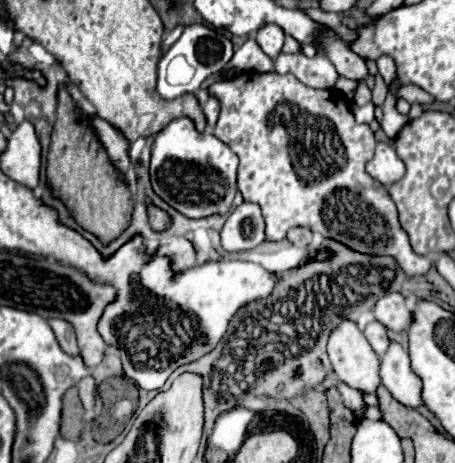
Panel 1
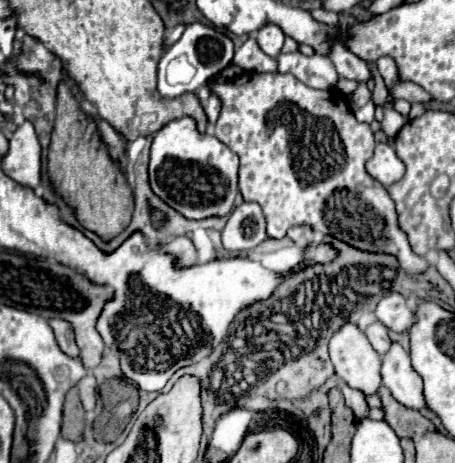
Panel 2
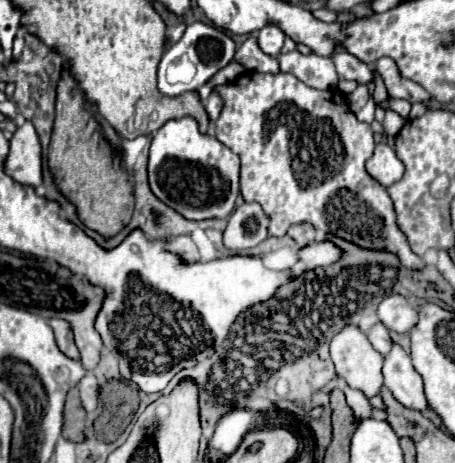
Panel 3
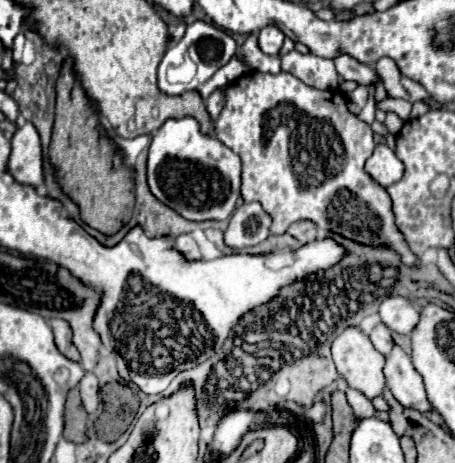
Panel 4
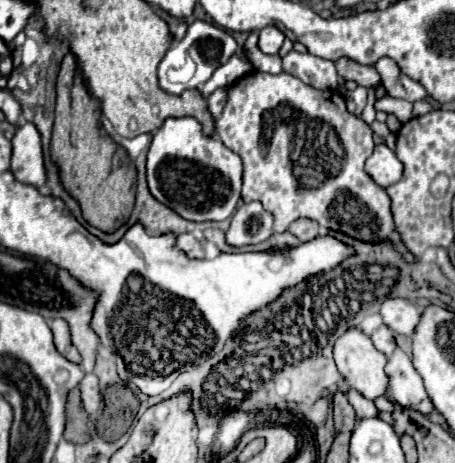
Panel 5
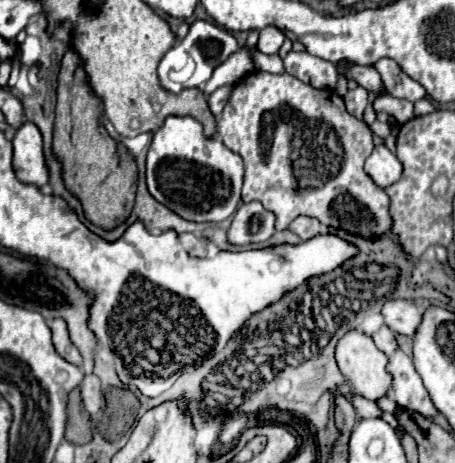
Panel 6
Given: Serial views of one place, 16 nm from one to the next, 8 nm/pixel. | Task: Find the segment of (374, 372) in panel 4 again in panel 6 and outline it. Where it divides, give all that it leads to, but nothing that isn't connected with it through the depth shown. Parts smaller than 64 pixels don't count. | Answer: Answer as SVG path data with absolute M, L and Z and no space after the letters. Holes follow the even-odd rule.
M356 330L348 332L336 346L336 362L338 368L342 370L342 374L350 380L350 386L356 390L356 394L360 394L366 400L380 400L384 398L390 390L392 390L392 376L388 376L388 356L384 352L380 352L380 348L376 348L376 344L372 344L372 338L366 334L360 334Z

